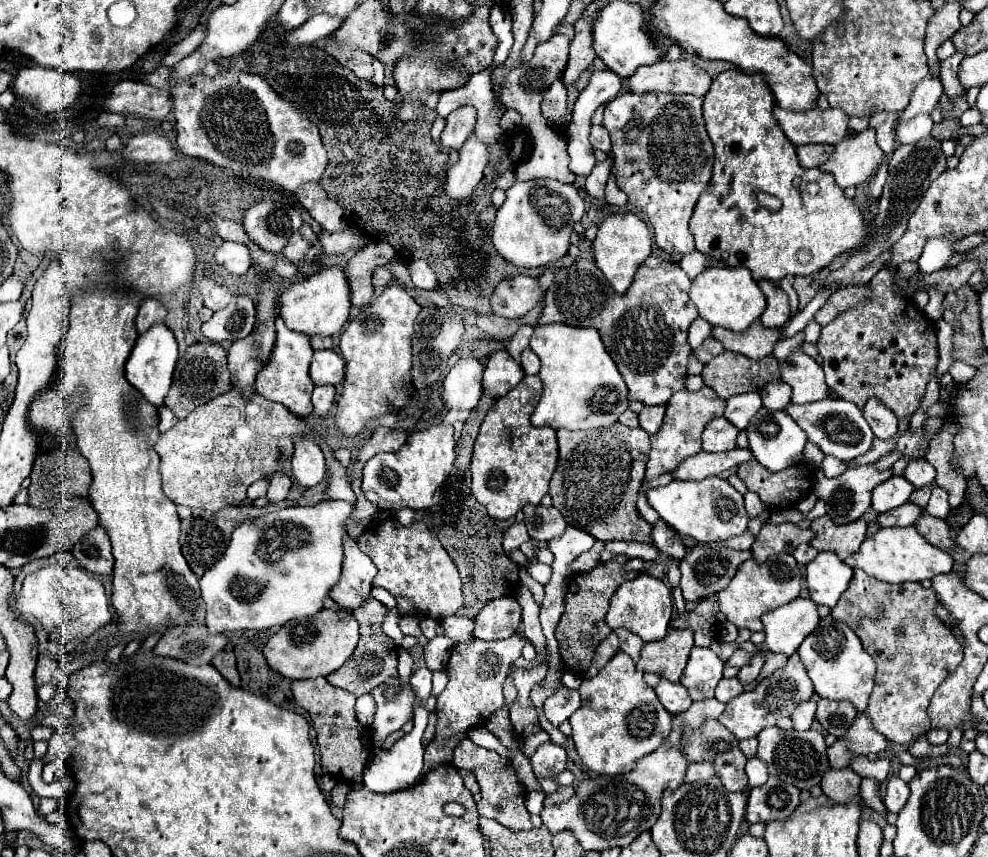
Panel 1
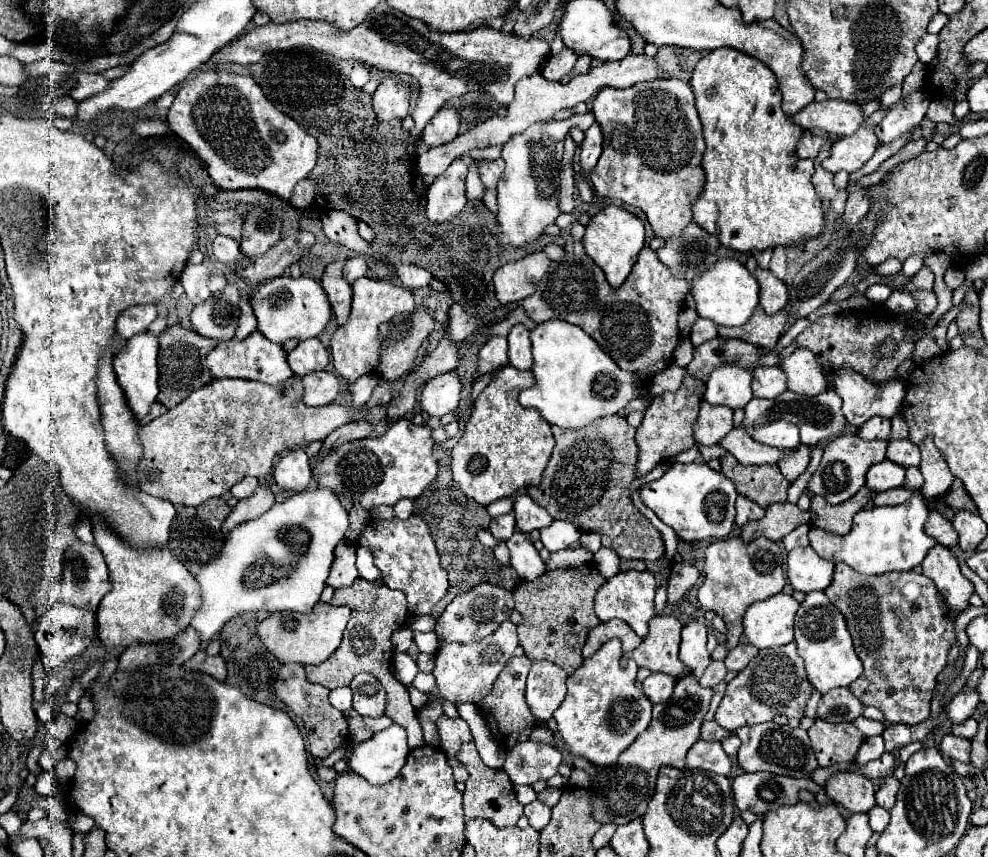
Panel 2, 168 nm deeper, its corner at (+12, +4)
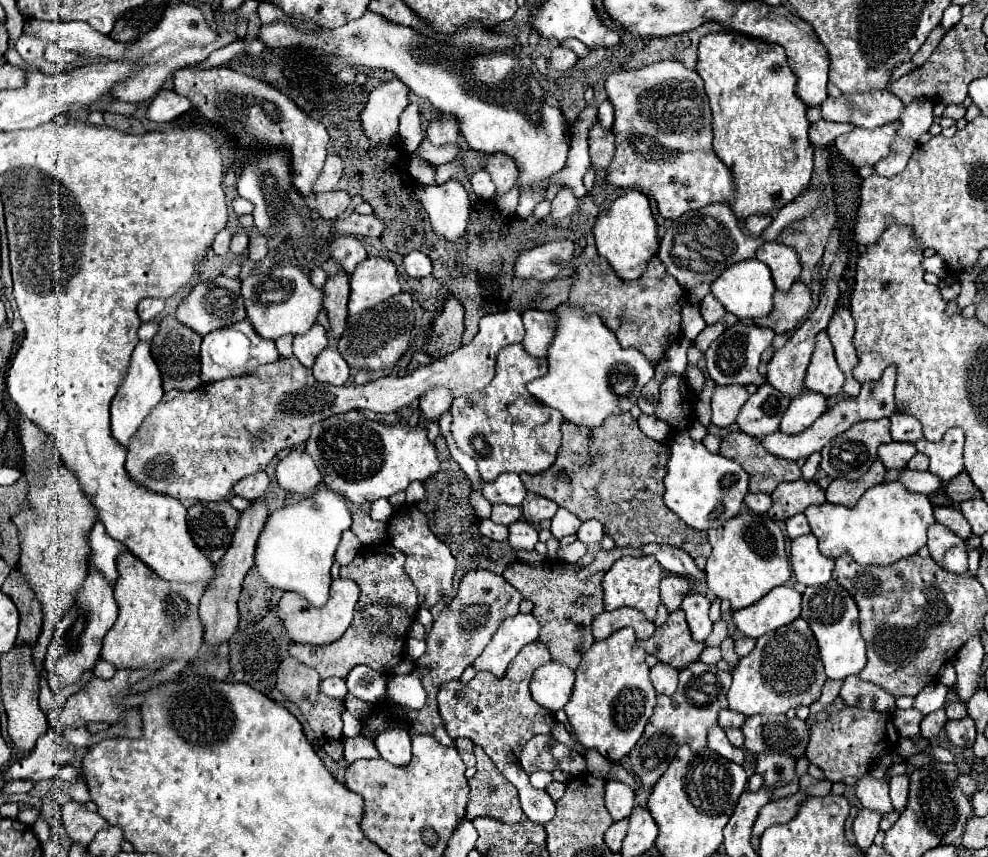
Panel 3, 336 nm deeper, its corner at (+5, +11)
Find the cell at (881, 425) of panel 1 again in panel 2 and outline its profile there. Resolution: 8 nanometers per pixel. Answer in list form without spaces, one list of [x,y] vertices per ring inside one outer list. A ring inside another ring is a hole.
[[[846,367],[834,369],[832,377],[834,377],[832,379],[834,391],[842,397],[842,413],[846,417],[846,421],[852,423],[854,427],[862,427],[874,415],[892,419],[900,411],[900,403],[902,403],[902,397],[906,393],[906,387],[902,381],[888,381],[886,389],[878,389],[878,385],[866,381],[860,373],[856,373],[854,369],[846,369]]]

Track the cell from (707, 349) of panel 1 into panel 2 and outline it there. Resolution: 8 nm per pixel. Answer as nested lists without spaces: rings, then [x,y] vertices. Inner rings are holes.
[[[698,317],[696,323],[694,323],[692,329],[690,329],[690,341],[692,341],[694,347],[702,345],[704,341],[714,339],[716,335],[718,335],[718,331],[716,331],[716,323],[710,321],[710,319],[704,319],[704,317]]]

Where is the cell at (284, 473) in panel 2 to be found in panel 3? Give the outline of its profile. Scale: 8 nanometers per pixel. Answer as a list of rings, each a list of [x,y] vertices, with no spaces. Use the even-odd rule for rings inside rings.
[[[293,450],[277,464],[277,482],[287,492],[311,496],[313,490],[321,484],[321,472],[307,452]]]

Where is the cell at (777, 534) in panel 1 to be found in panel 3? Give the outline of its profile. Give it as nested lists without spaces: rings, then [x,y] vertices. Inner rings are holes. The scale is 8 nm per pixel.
[[[781,482],[775,492],[771,494],[773,506],[769,508],[767,516],[775,522],[783,522],[793,514],[803,512],[809,504],[823,504],[825,492],[817,488],[815,482]]]

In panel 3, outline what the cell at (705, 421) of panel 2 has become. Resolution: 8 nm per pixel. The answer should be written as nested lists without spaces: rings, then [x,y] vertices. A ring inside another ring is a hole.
[[[717,386],[711,398],[711,408],[713,408],[713,418],[711,422],[719,428],[727,428],[737,420],[739,410],[747,402],[749,394],[743,386]]]

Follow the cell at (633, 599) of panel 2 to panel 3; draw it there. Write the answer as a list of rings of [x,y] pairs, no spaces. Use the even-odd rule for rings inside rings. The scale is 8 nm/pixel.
[[[641,556],[641,558],[621,558],[611,566],[611,570],[605,572],[603,578],[603,592],[605,592],[605,610],[617,610],[623,606],[641,610],[645,618],[651,622],[655,620],[655,610],[659,606],[659,582],[661,582],[661,564],[653,556]]]

